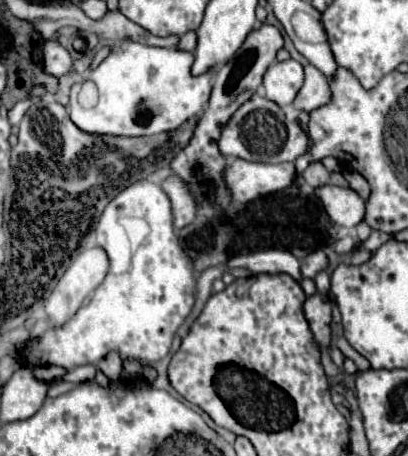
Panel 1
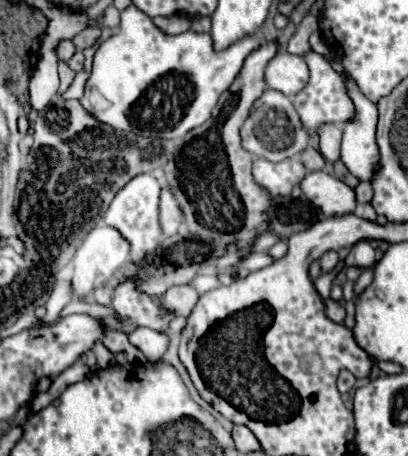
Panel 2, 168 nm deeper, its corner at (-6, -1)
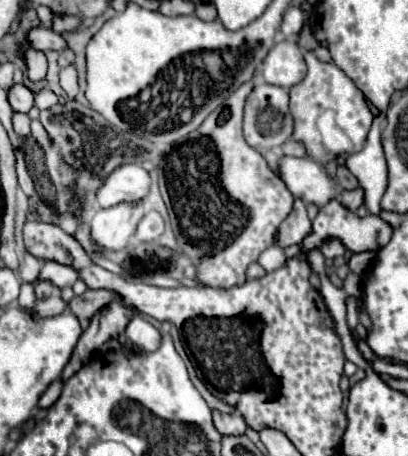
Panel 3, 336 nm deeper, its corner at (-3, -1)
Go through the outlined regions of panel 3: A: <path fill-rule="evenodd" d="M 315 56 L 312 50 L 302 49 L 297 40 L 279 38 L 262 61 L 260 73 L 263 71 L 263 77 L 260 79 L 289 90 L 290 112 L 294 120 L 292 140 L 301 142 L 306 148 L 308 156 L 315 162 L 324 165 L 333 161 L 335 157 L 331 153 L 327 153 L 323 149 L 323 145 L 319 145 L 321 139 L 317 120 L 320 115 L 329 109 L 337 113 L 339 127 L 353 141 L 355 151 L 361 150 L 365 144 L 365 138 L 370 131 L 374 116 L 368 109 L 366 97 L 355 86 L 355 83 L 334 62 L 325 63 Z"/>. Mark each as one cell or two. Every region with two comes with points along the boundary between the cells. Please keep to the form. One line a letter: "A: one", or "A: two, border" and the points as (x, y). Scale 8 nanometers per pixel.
A: two, border (302, 49), (301, 53), (307, 69), (304, 77), (289, 90)

